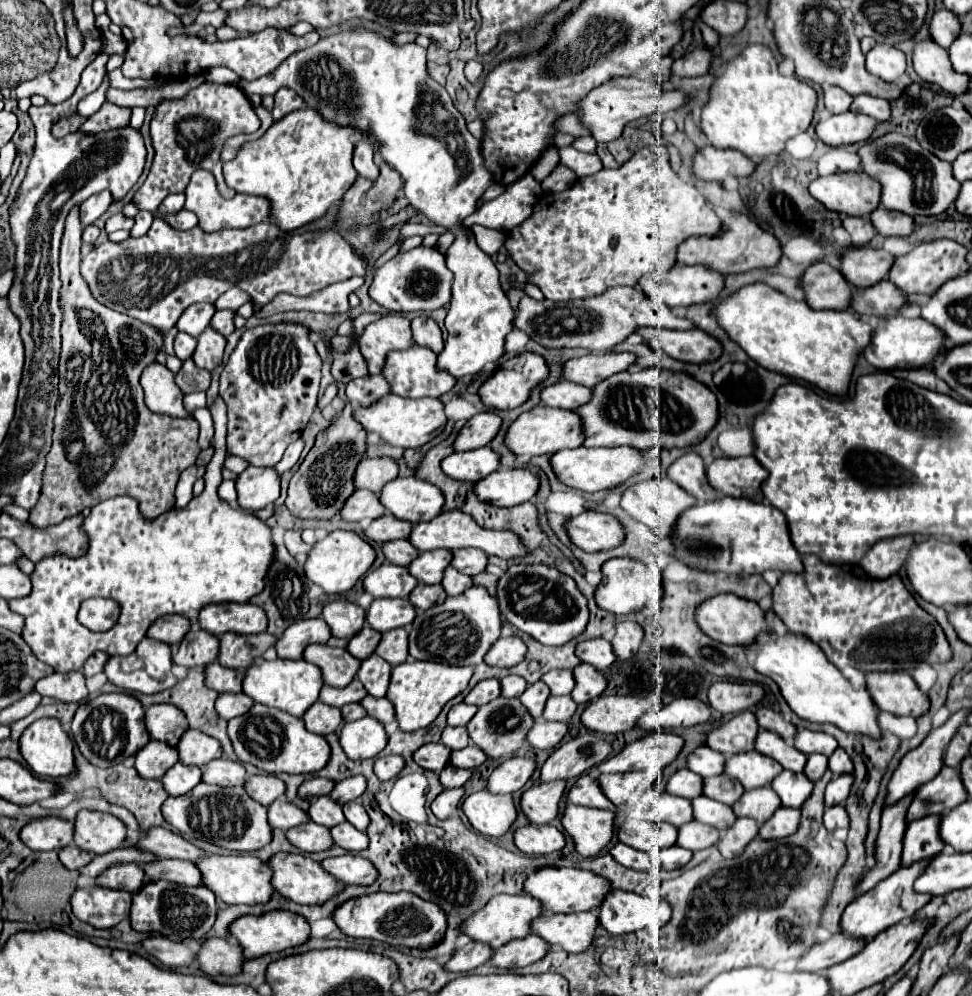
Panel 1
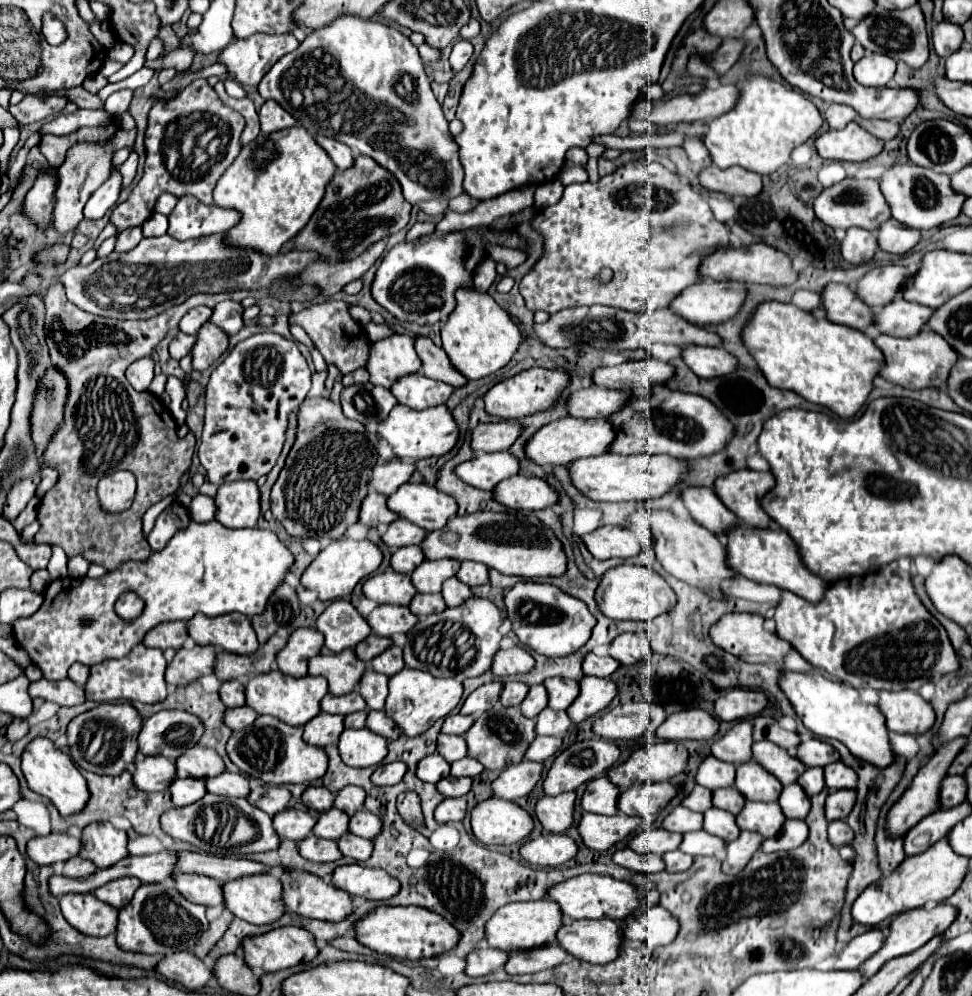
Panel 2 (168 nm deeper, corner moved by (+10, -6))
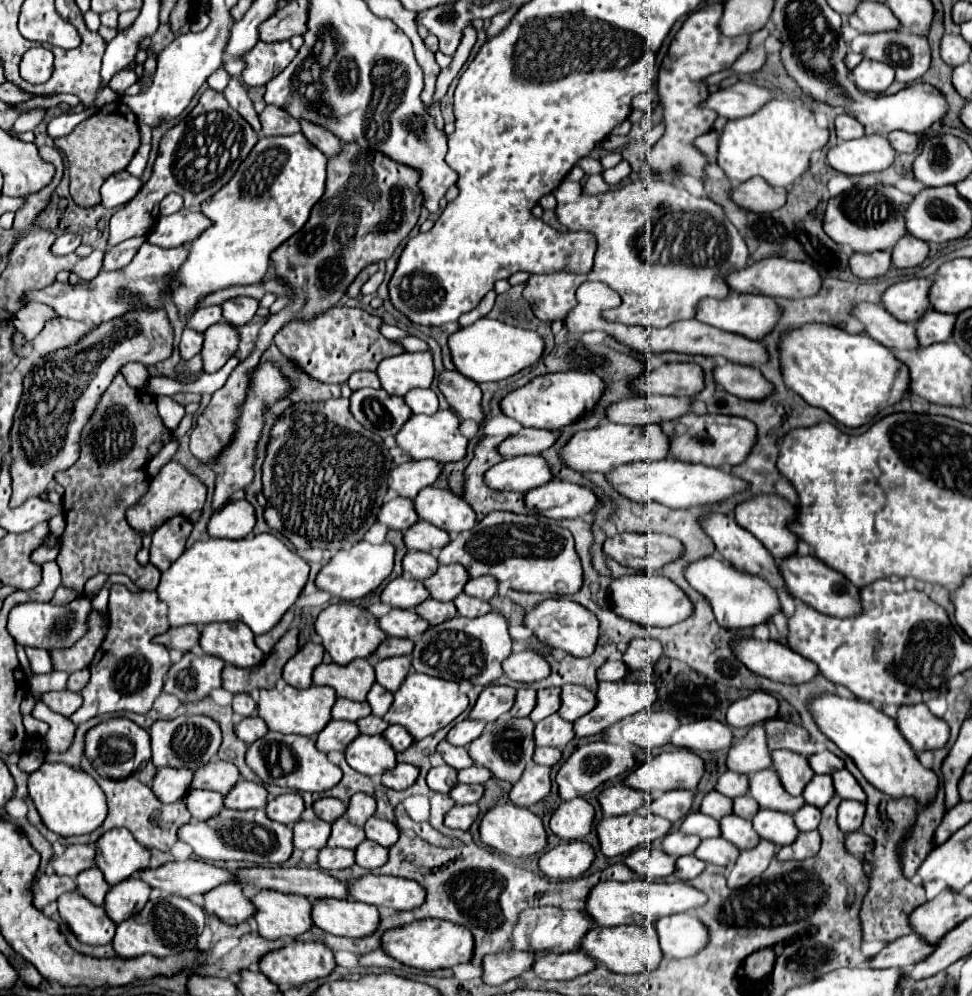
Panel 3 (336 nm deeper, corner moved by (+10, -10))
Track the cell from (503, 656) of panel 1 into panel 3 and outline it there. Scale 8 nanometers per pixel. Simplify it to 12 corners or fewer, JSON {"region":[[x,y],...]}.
{"region":[[535,650],[511,652],[503,670],[531,684],[547,676],[549,664]]}

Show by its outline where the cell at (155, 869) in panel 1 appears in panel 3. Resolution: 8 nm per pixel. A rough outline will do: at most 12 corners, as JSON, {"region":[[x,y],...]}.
{"region":[[233,882],[205,892],[203,908],[227,924],[251,918],[255,908]]}

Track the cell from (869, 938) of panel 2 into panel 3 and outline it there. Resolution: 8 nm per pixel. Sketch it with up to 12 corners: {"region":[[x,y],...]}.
{"region":[[901,936],[883,946],[867,966],[907,970],[931,944]]}

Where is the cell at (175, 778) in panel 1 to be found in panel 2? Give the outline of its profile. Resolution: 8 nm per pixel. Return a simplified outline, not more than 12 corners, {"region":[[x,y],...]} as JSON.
{"region":[[173,780],[175,806],[195,804],[207,794],[203,780]]}

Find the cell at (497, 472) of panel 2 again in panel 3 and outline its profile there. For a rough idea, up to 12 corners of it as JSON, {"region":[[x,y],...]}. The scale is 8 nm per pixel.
{"region":[[541,456],[505,458],[483,474],[489,488],[521,494],[553,476]]}

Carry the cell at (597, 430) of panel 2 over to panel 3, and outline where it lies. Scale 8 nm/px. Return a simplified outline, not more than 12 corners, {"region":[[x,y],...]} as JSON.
{"region":[[607,422],[575,432],[559,460],[577,472],[607,472],[663,460],[657,424]]}

